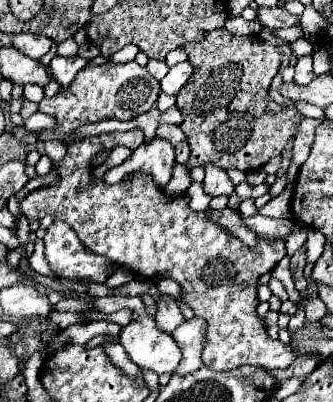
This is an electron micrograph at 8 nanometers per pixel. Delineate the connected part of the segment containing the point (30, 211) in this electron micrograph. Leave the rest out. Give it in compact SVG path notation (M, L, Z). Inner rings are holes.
M135 128L127 132L107 133L91 136L69 145L65 157L55 168L61 174L61 182L57 186L45 186L29 196L25 196L19 204L23 216L27 220L37 218L41 220L45 214L53 216L59 222L67 222L85 244L87 250L93 254L105 256L115 260L117 266L133 272L137 278L155 282L161 278L173 278L181 286L181 300L195 312L197 318L207 322L205 332L205 346L203 346L203 364L211 370L233 370L245 364L263 366L263 368L287 368L297 356L293 354L289 344L281 344L279 340L271 340L267 336L265 324L257 318L257 278L265 272L271 272L277 262L285 256L285 242L267 242L259 240L257 248L247 248L241 240L233 238L229 232L219 228L217 224L207 220L207 212L193 212L187 204L187 196L165 198L163 190L157 188L151 176L137 172L135 180L119 182L113 186L105 186L101 180L94 184L90 179L92 170L96 167L92 161L102 151L111 151L116 146L123 145L135 150L144 141L130 141L143 139L143 134Z

